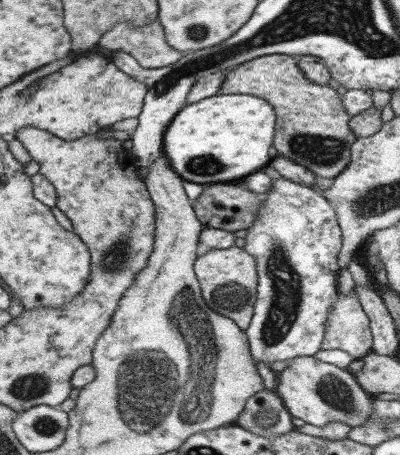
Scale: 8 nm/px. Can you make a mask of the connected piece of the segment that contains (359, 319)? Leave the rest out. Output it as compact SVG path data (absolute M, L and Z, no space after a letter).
M355 291L349 294L337 292L337 299L327 313L325 333L319 350L343 350L355 359L370 352L372 345L368 316L363 312Z

